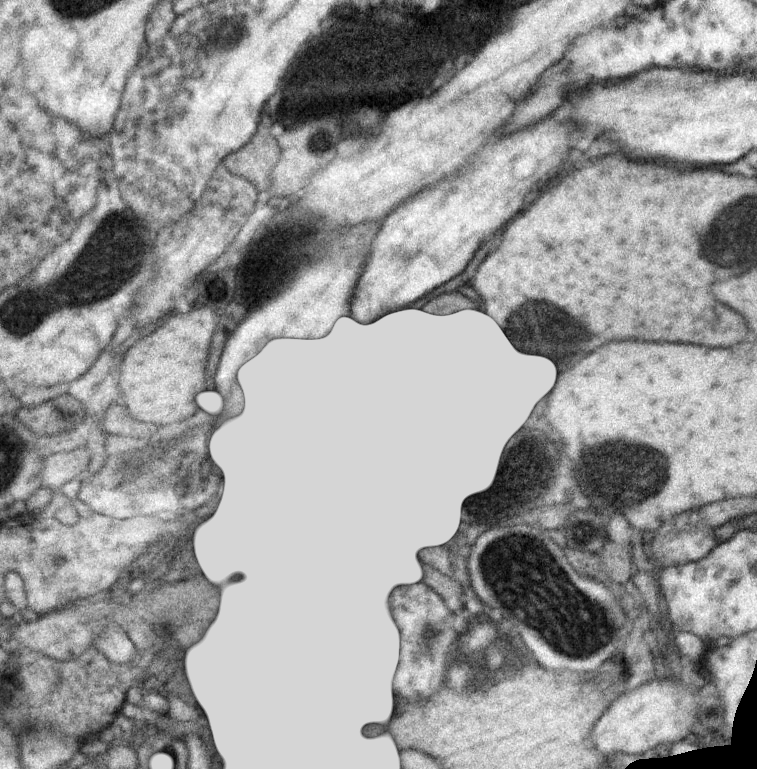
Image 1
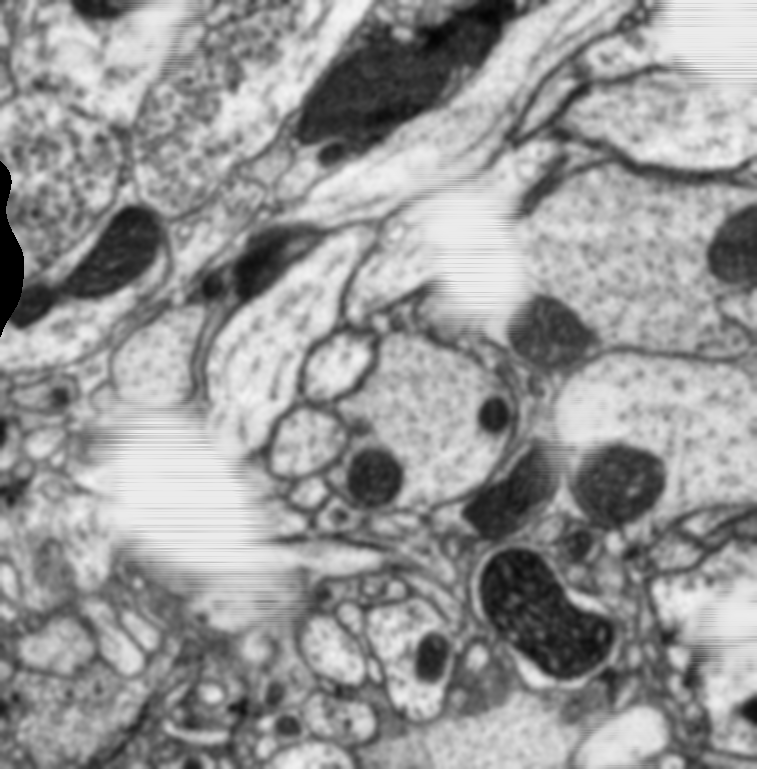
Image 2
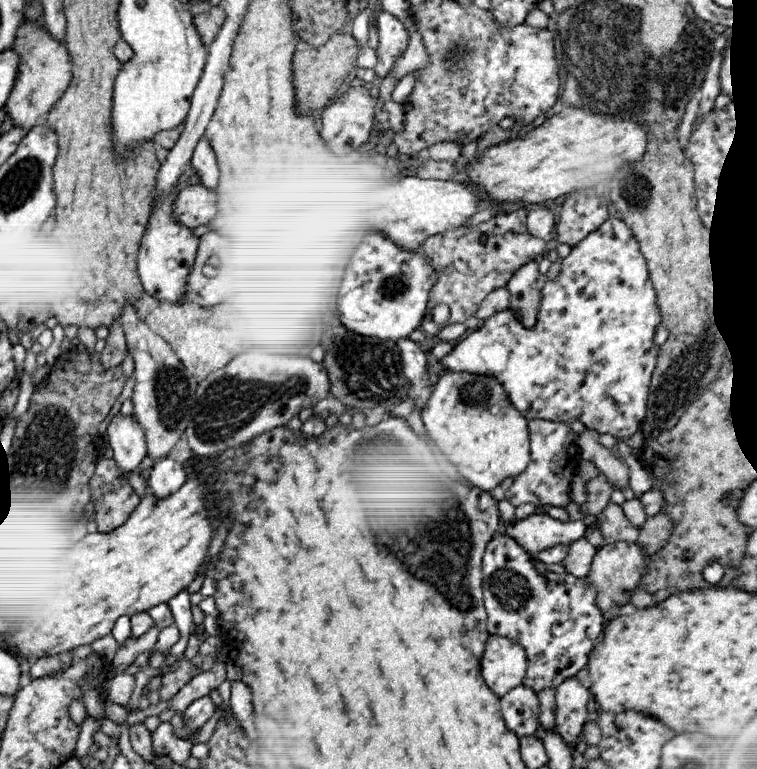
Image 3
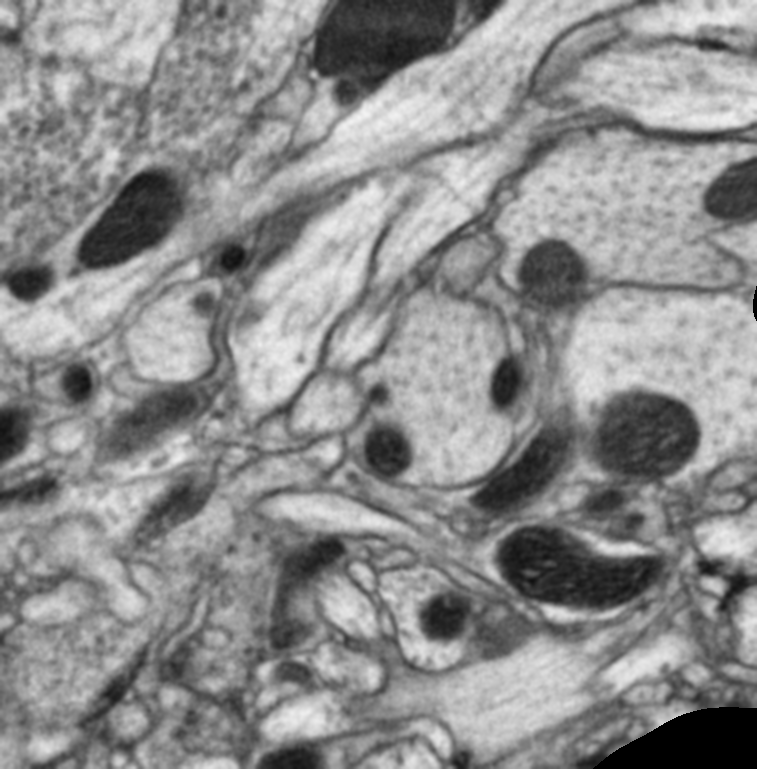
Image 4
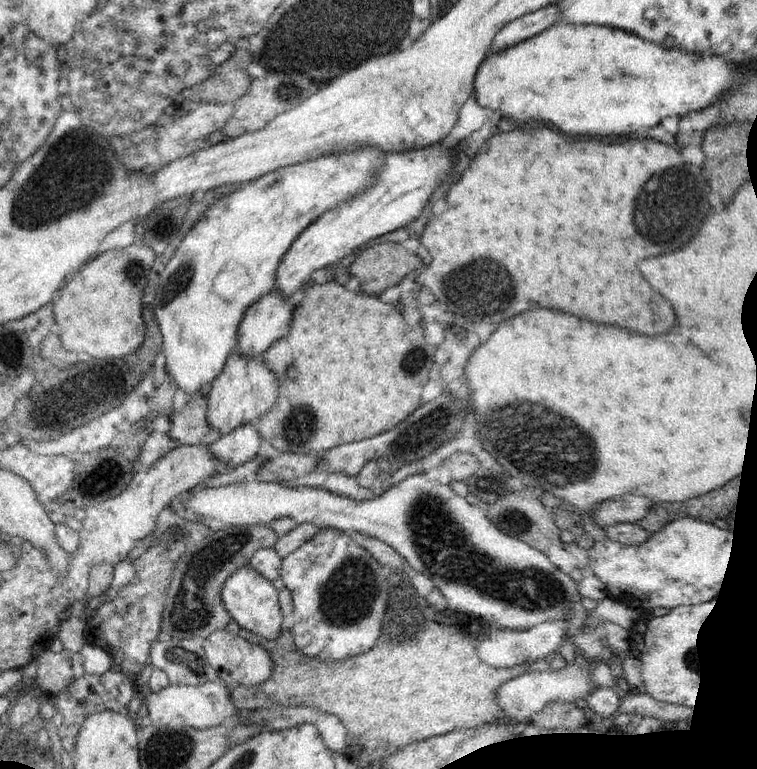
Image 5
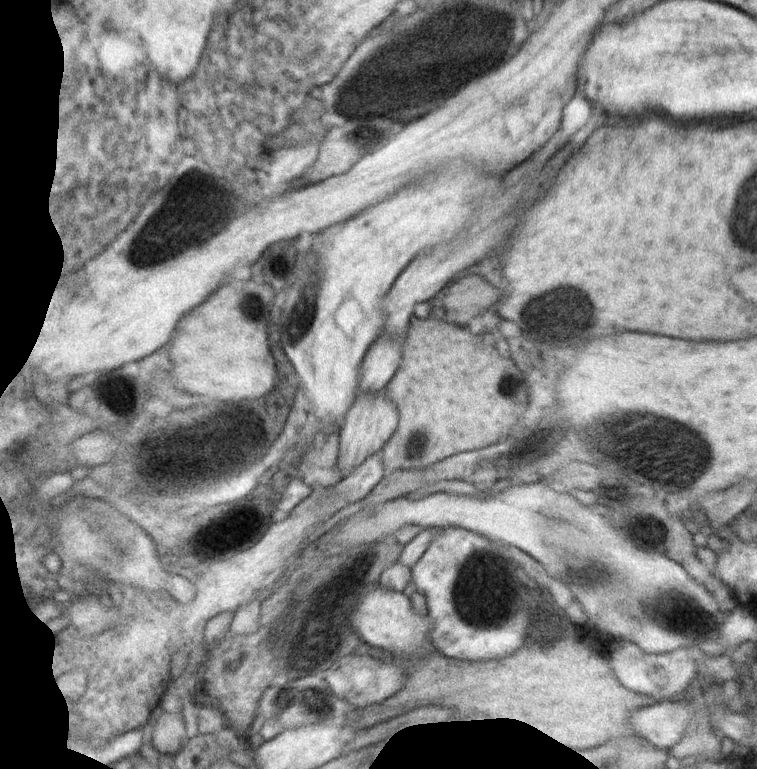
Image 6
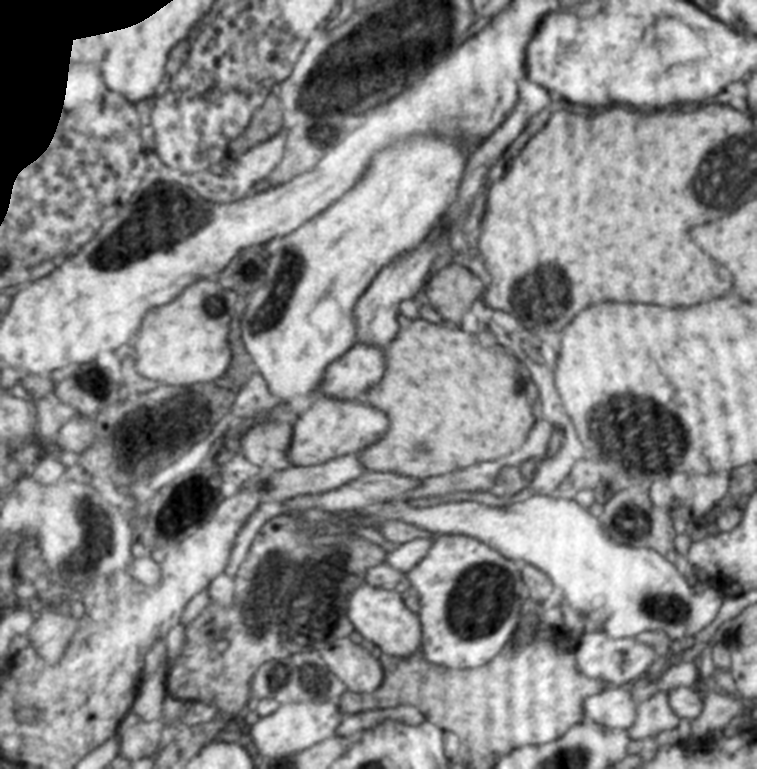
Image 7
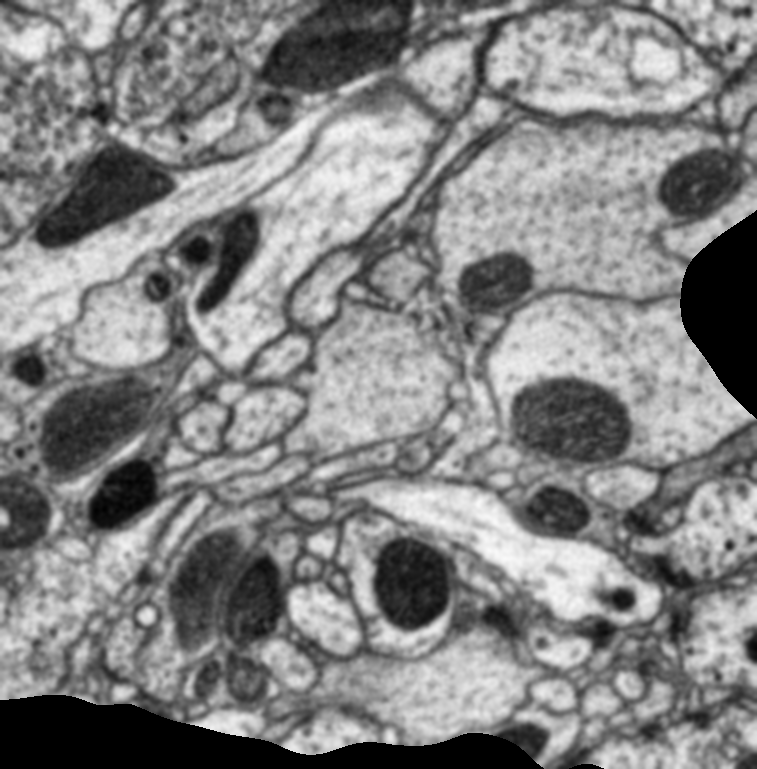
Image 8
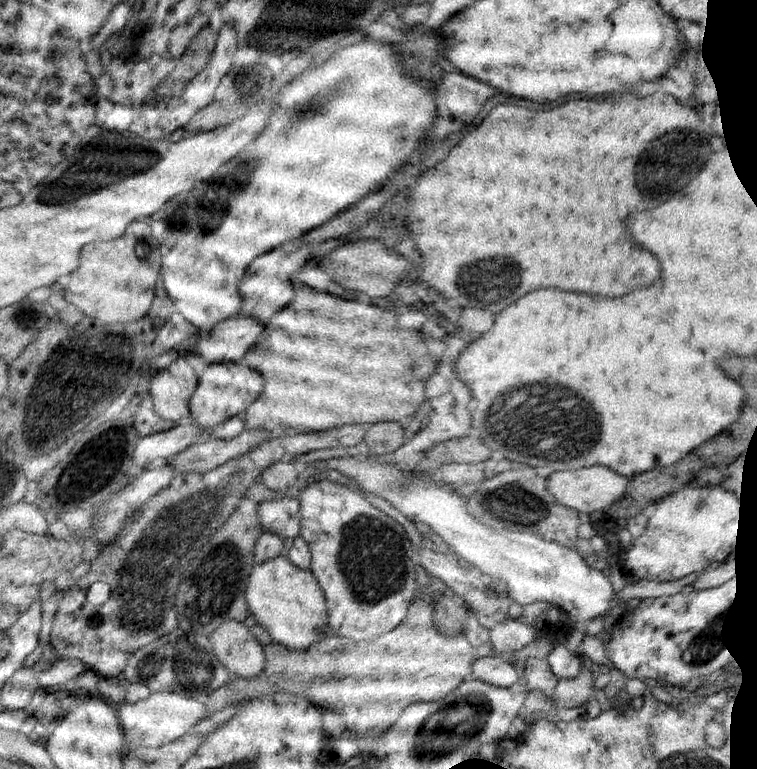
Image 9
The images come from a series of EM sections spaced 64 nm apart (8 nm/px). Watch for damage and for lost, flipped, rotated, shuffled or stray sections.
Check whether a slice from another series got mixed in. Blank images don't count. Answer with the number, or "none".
3

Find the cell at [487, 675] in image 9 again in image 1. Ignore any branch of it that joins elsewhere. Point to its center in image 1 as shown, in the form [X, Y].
[661, 712]

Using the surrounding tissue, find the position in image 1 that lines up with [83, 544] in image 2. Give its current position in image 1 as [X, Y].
[92, 558]

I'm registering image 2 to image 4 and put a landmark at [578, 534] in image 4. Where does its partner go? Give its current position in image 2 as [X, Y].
[551, 572]

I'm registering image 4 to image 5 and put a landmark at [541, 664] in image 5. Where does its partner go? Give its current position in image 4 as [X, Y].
[632, 646]

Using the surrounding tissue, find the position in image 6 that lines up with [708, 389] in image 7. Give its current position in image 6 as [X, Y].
[730, 412]

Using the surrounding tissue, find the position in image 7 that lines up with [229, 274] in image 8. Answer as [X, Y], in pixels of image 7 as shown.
[284, 295]

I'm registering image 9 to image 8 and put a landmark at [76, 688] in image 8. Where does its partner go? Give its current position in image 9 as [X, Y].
[21, 663]

